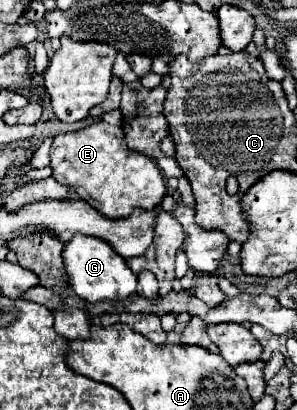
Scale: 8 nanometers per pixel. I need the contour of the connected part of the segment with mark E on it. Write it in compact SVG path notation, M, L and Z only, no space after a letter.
M96 121L74 133L56 135L50 147L52 177L58 183L74 187L78 193L86 193L86 199L102 215L110 219L128 217L134 207L154 209L166 197L166 181L144 153L132 151L124 143L122 127L112 127L106 121Z

